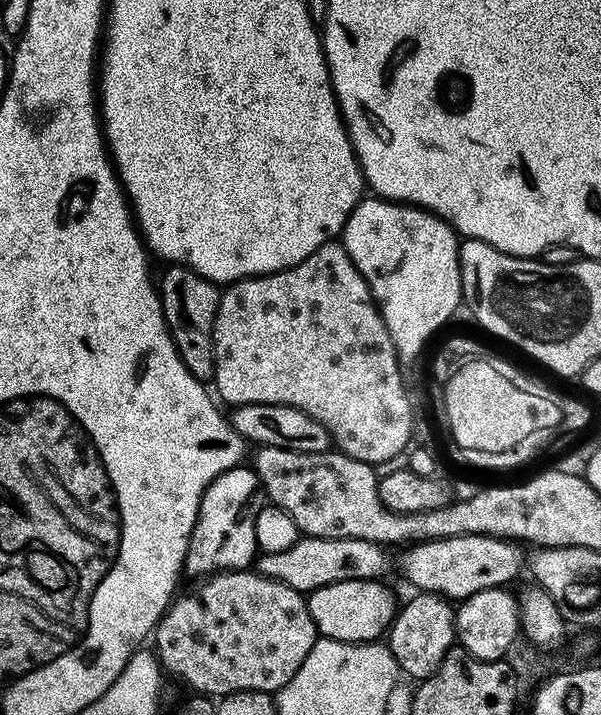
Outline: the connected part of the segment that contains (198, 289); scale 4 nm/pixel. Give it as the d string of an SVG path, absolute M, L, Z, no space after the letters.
M183 266L165 267L164 277L159 277L158 291L164 320L172 333L182 362L201 382L213 379L216 371L216 351L214 350L214 322L220 305L221 289L212 281L202 278L194 270Z

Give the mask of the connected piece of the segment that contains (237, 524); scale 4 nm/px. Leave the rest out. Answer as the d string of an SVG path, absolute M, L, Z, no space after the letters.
M244 467L231 468L214 478L200 499L196 524L192 527L184 559L187 575L207 578L218 572L244 570L257 559L256 519L266 507L266 492L256 476L255 467Z

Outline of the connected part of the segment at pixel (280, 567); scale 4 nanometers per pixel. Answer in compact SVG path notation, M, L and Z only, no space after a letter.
M304 536L290 550L265 552L255 561L255 571L281 580L294 590L310 594L327 584L343 580L380 580L388 572L389 549L375 540L331 540Z

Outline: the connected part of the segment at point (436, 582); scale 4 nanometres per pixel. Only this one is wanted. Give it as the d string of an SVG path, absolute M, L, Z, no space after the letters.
M469 535L469 536L452 536L450 538L442 538L441 540L425 540L423 542L416 542L411 545L412 548L408 553L405 554L404 557L400 560L400 568L404 571L404 576L409 580L410 583L416 587L416 590L419 590L424 594L435 594L437 596L442 596L447 598L452 602L459 602L465 600L467 596L473 596L474 594L478 594L482 590L486 590L487 588L498 588L501 586L511 585L511 580L515 578L516 575L519 574L520 571L525 571L526 568L526 552L524 556L524 552L519 548L521 546L519 543L513 542L508 538L501 538L498 536L481 536L481 535Z

